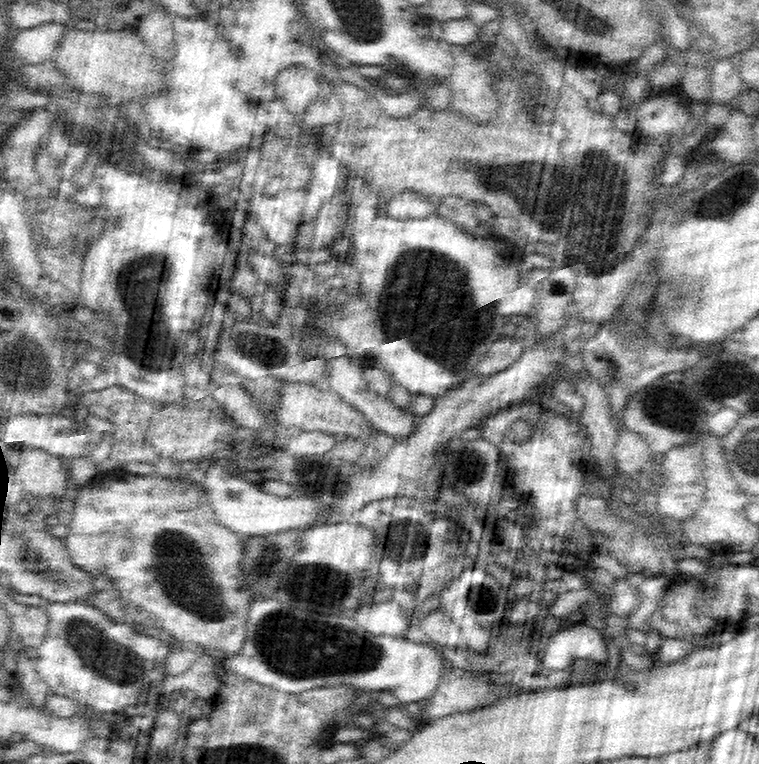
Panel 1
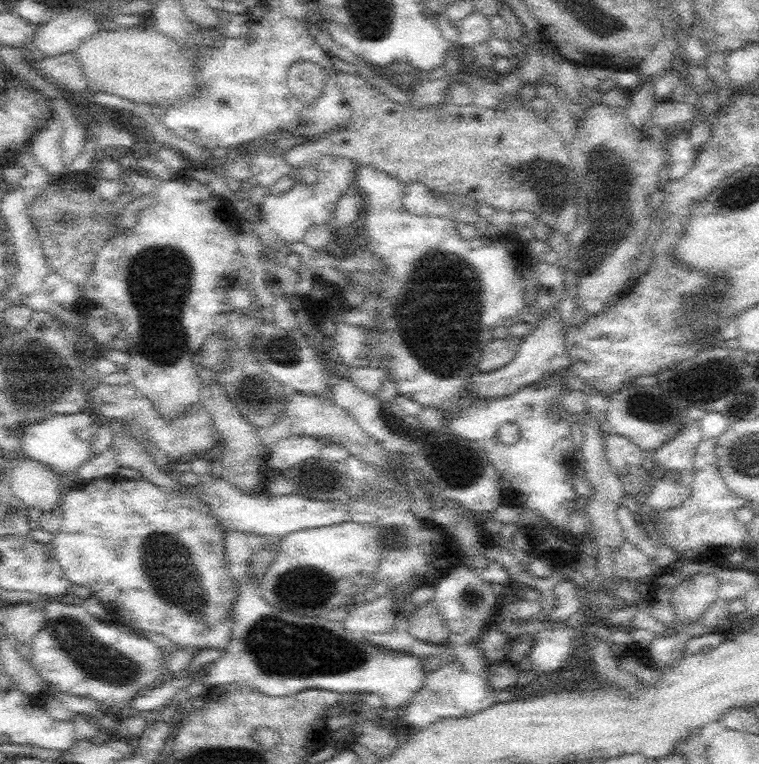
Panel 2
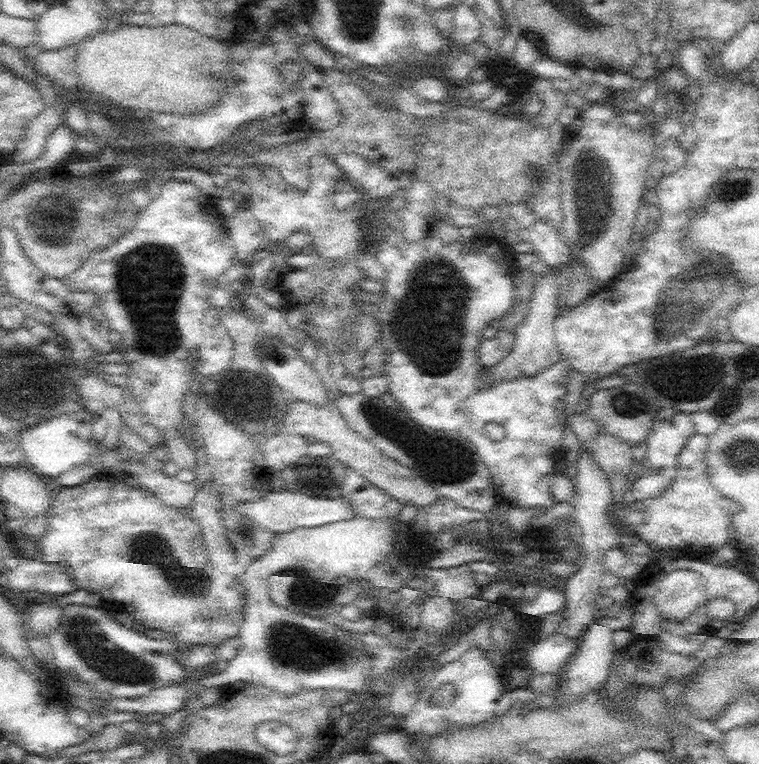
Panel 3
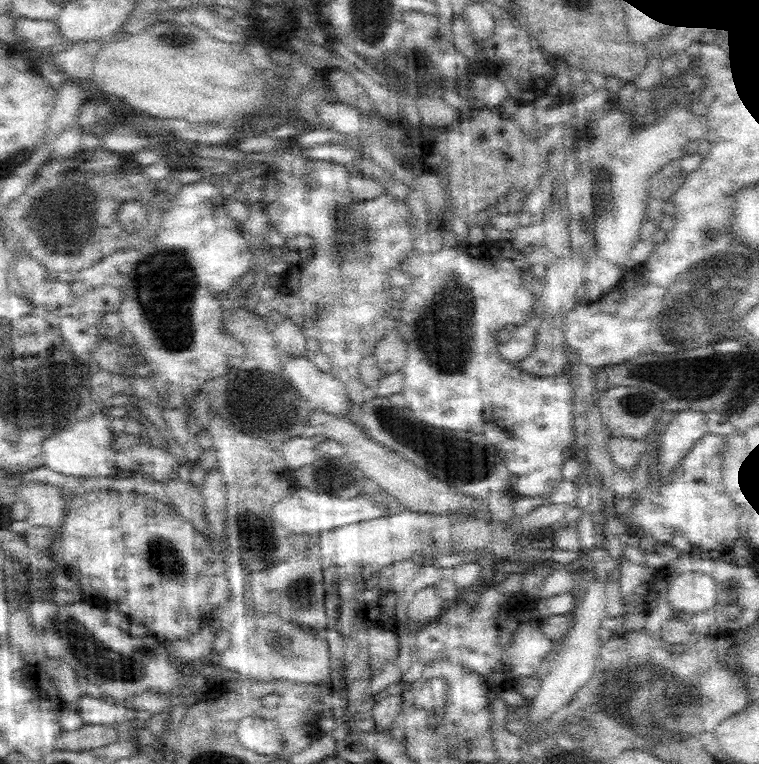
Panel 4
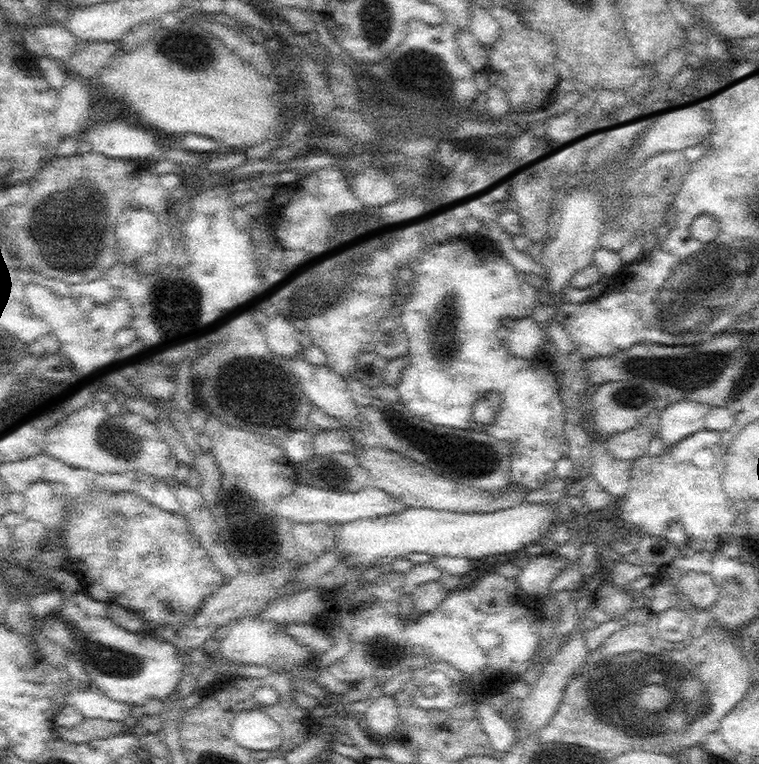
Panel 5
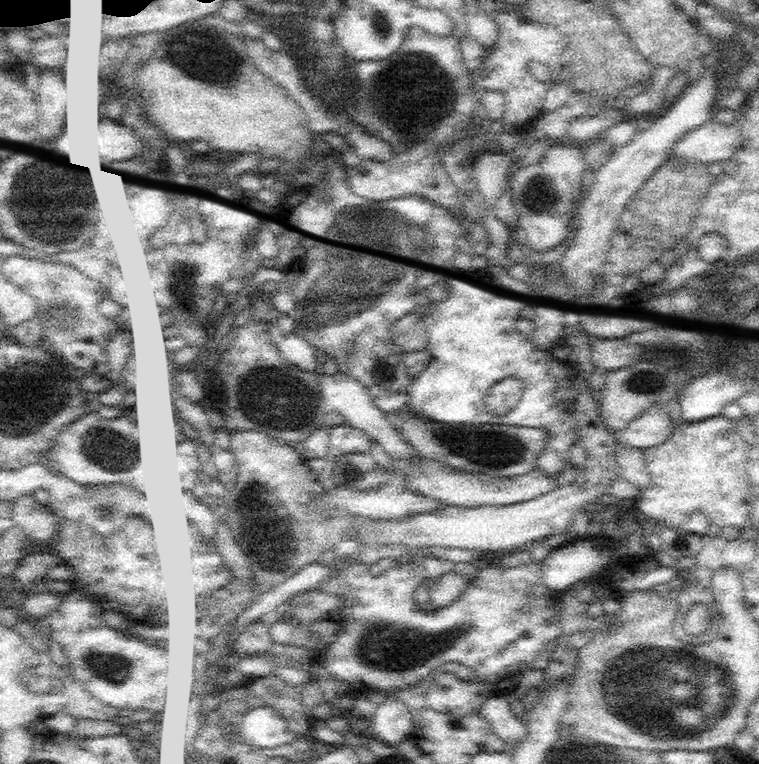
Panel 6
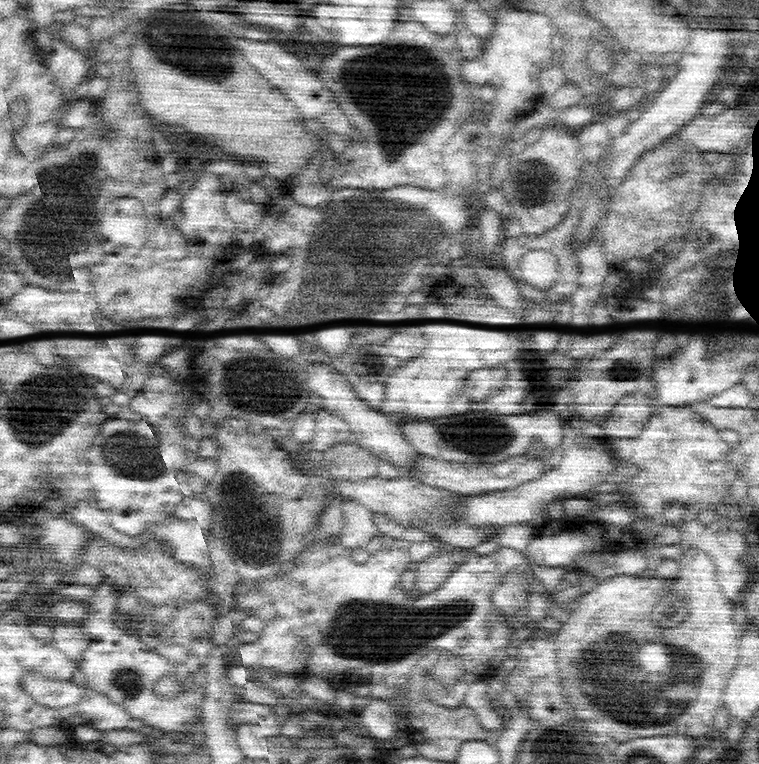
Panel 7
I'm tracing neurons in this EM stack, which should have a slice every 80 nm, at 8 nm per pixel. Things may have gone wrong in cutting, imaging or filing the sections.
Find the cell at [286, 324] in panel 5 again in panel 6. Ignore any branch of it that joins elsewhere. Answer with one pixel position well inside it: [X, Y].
[297, 351]

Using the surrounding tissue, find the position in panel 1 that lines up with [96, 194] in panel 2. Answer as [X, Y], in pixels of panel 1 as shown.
[86, 196]

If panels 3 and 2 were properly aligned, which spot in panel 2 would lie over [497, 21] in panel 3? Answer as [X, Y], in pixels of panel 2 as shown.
[509, 22]

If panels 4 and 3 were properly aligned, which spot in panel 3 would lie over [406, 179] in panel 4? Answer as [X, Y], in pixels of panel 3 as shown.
[394, 178]

